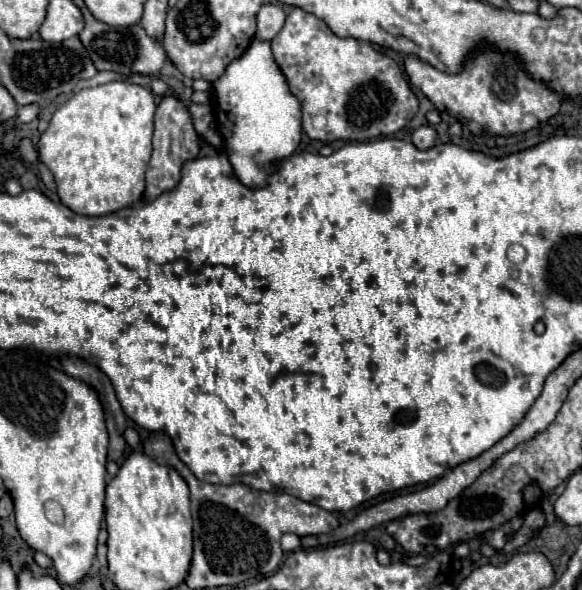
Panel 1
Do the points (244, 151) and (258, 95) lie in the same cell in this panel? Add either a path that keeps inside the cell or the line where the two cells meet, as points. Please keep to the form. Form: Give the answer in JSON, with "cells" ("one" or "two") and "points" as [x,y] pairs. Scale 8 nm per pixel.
{"cells":"one","points":[[259,124]]}

